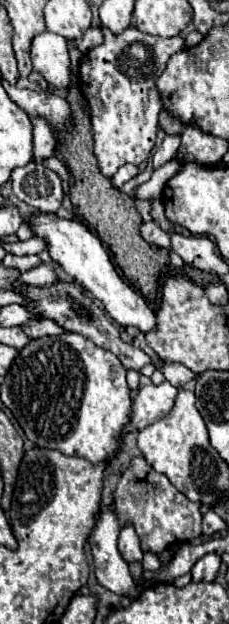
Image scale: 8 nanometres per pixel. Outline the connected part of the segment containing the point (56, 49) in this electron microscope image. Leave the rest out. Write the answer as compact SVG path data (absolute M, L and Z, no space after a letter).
M42 32L32 40L30 50L34 70L40 72L54 88L70 88L76 76L70 72L70 56L66 38L54 32Z

